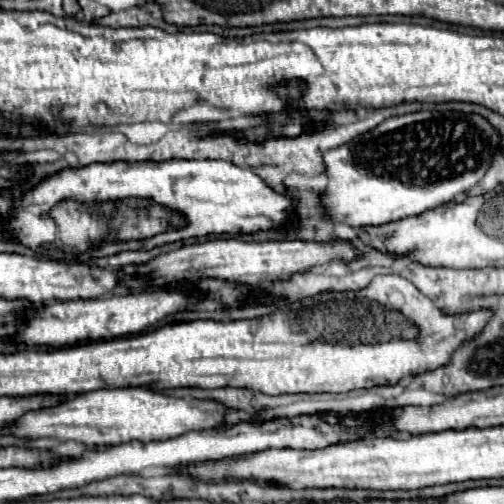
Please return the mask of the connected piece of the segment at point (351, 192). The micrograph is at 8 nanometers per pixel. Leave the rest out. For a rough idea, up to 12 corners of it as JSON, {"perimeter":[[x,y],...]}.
{"perimeter":[[418,111],[324,153],[338,223],[446,205],[490,169],[502,135]]}

